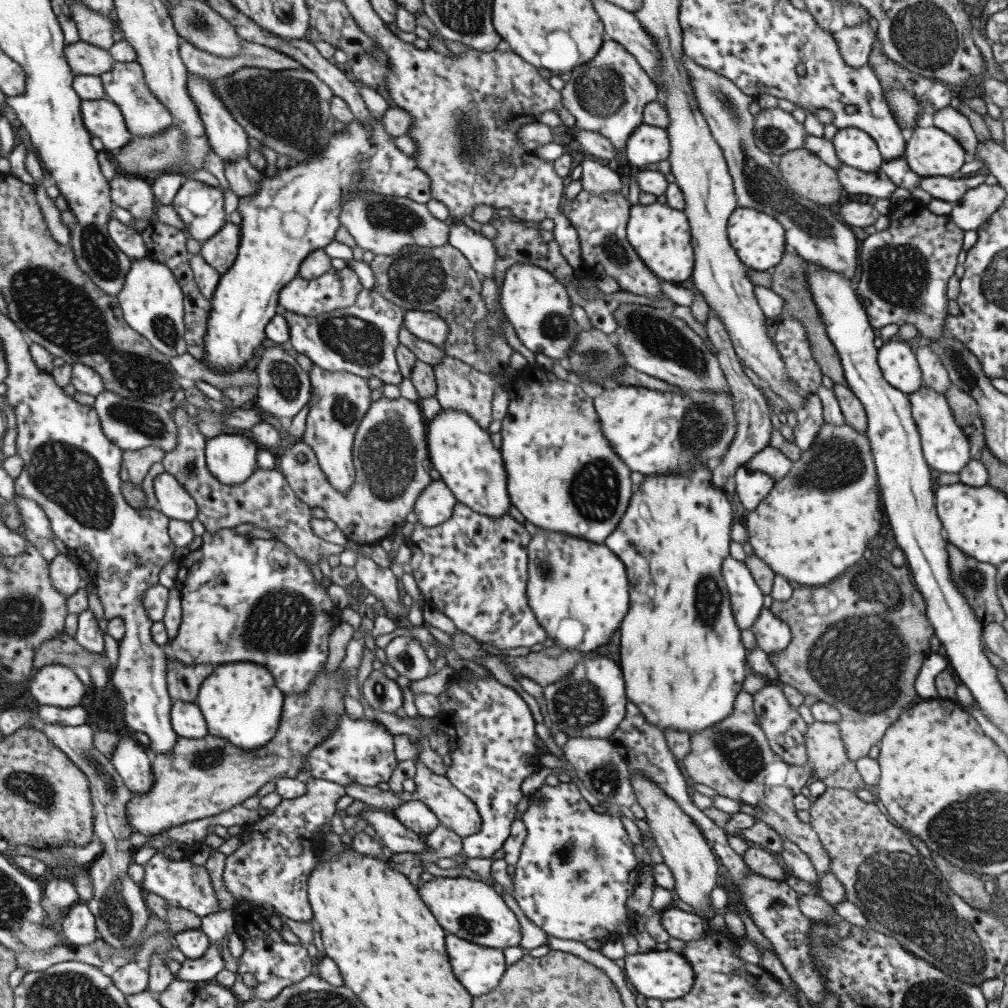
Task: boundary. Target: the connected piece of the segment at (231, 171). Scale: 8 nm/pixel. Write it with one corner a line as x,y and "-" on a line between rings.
237,157
234,161
222,161
222,164
229,190
235,196
251,196
256,191
263,173
250,165
245,157

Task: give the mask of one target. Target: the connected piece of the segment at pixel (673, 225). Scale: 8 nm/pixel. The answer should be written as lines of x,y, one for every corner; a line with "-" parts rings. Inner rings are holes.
654,201
647,205
630,204
626,239
643,265
661,281
683,283
691,276
694,262
690,245
690,227
684,212

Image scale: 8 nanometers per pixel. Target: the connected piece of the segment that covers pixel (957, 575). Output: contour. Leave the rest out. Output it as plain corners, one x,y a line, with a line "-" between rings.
946,542
946,551
948,554
950,580
952,580
952,583
960,591
961,596
964,596
968,605
974,610
976,619
979,620
982,625
986,622
997,622
1001,624
1006,616
996,593
995,566
989,563
979,562
963,554
949,542

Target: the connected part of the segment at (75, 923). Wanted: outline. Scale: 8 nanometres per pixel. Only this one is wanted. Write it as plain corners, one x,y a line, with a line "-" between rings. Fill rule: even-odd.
83,901
65,910
61,930
67,946
71,947
89,944
97,937
94,916

